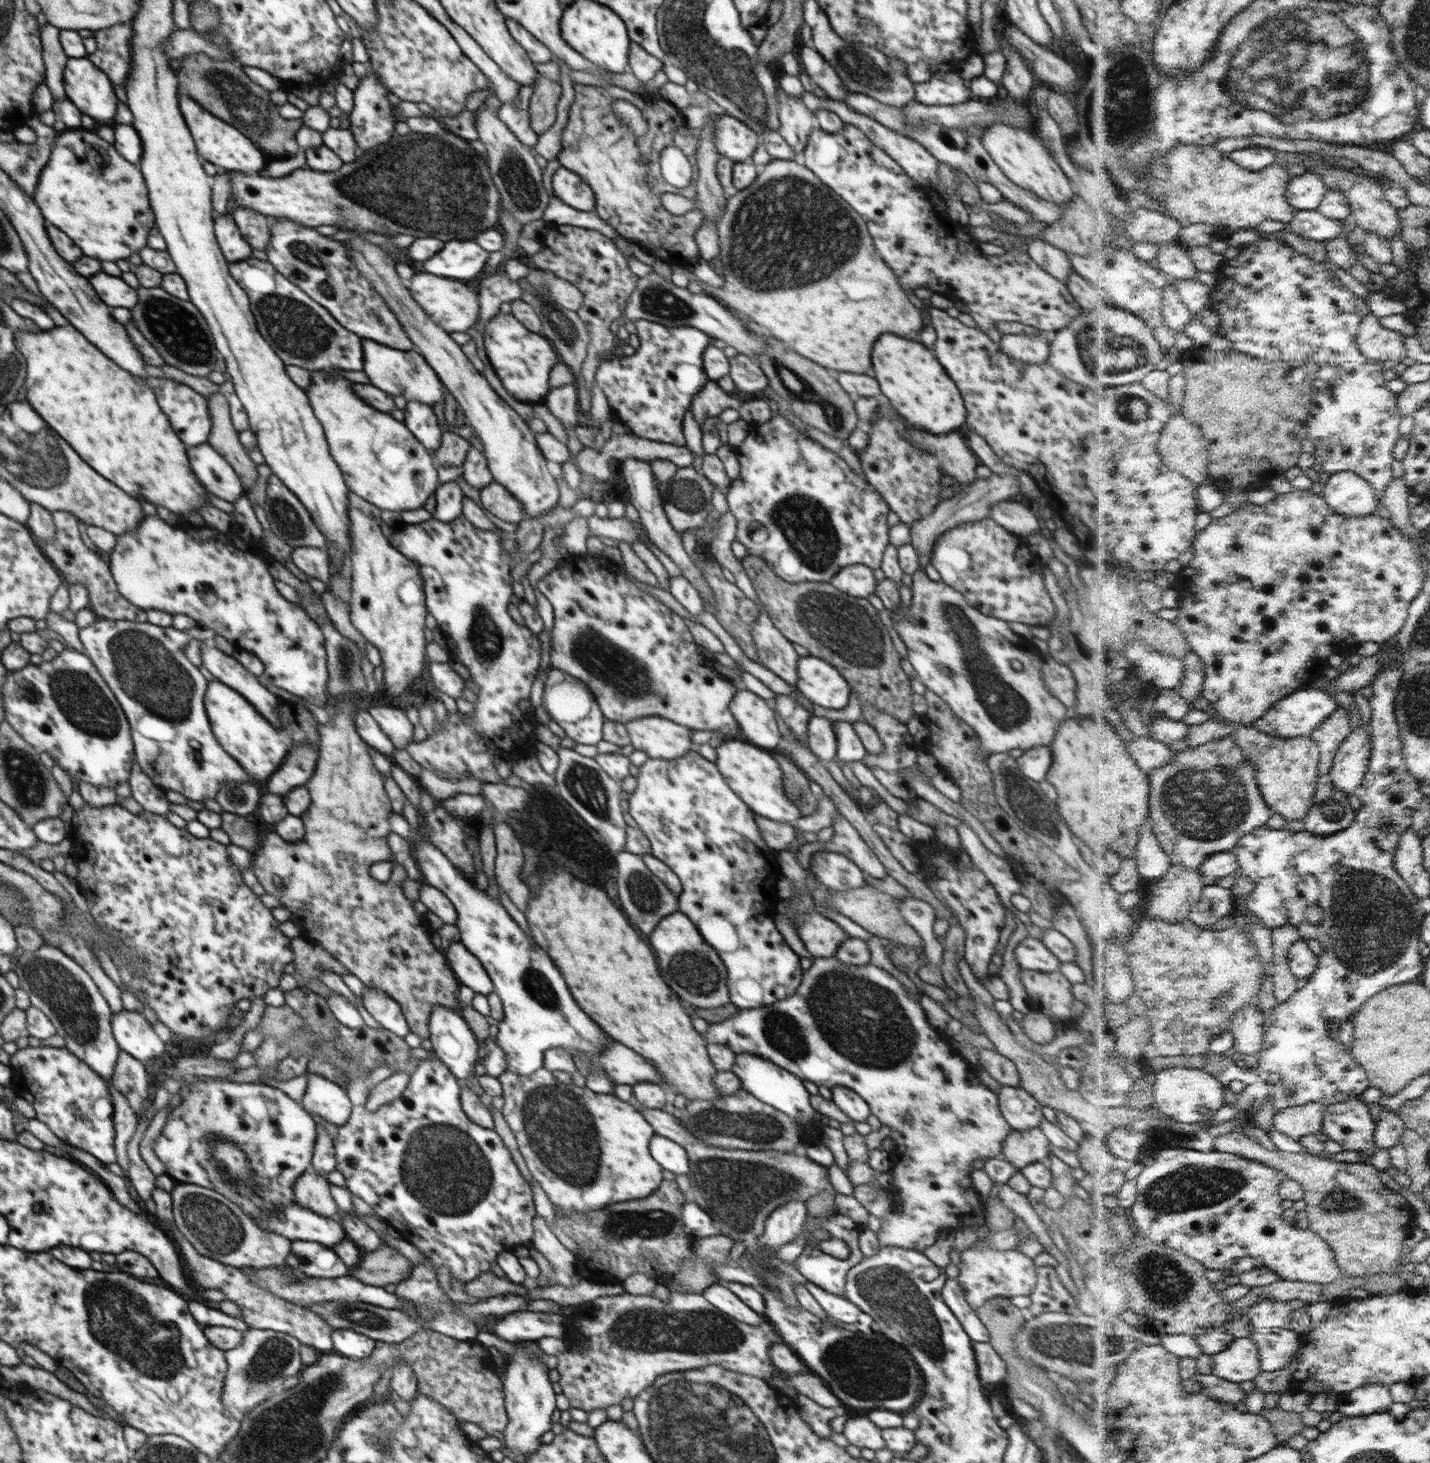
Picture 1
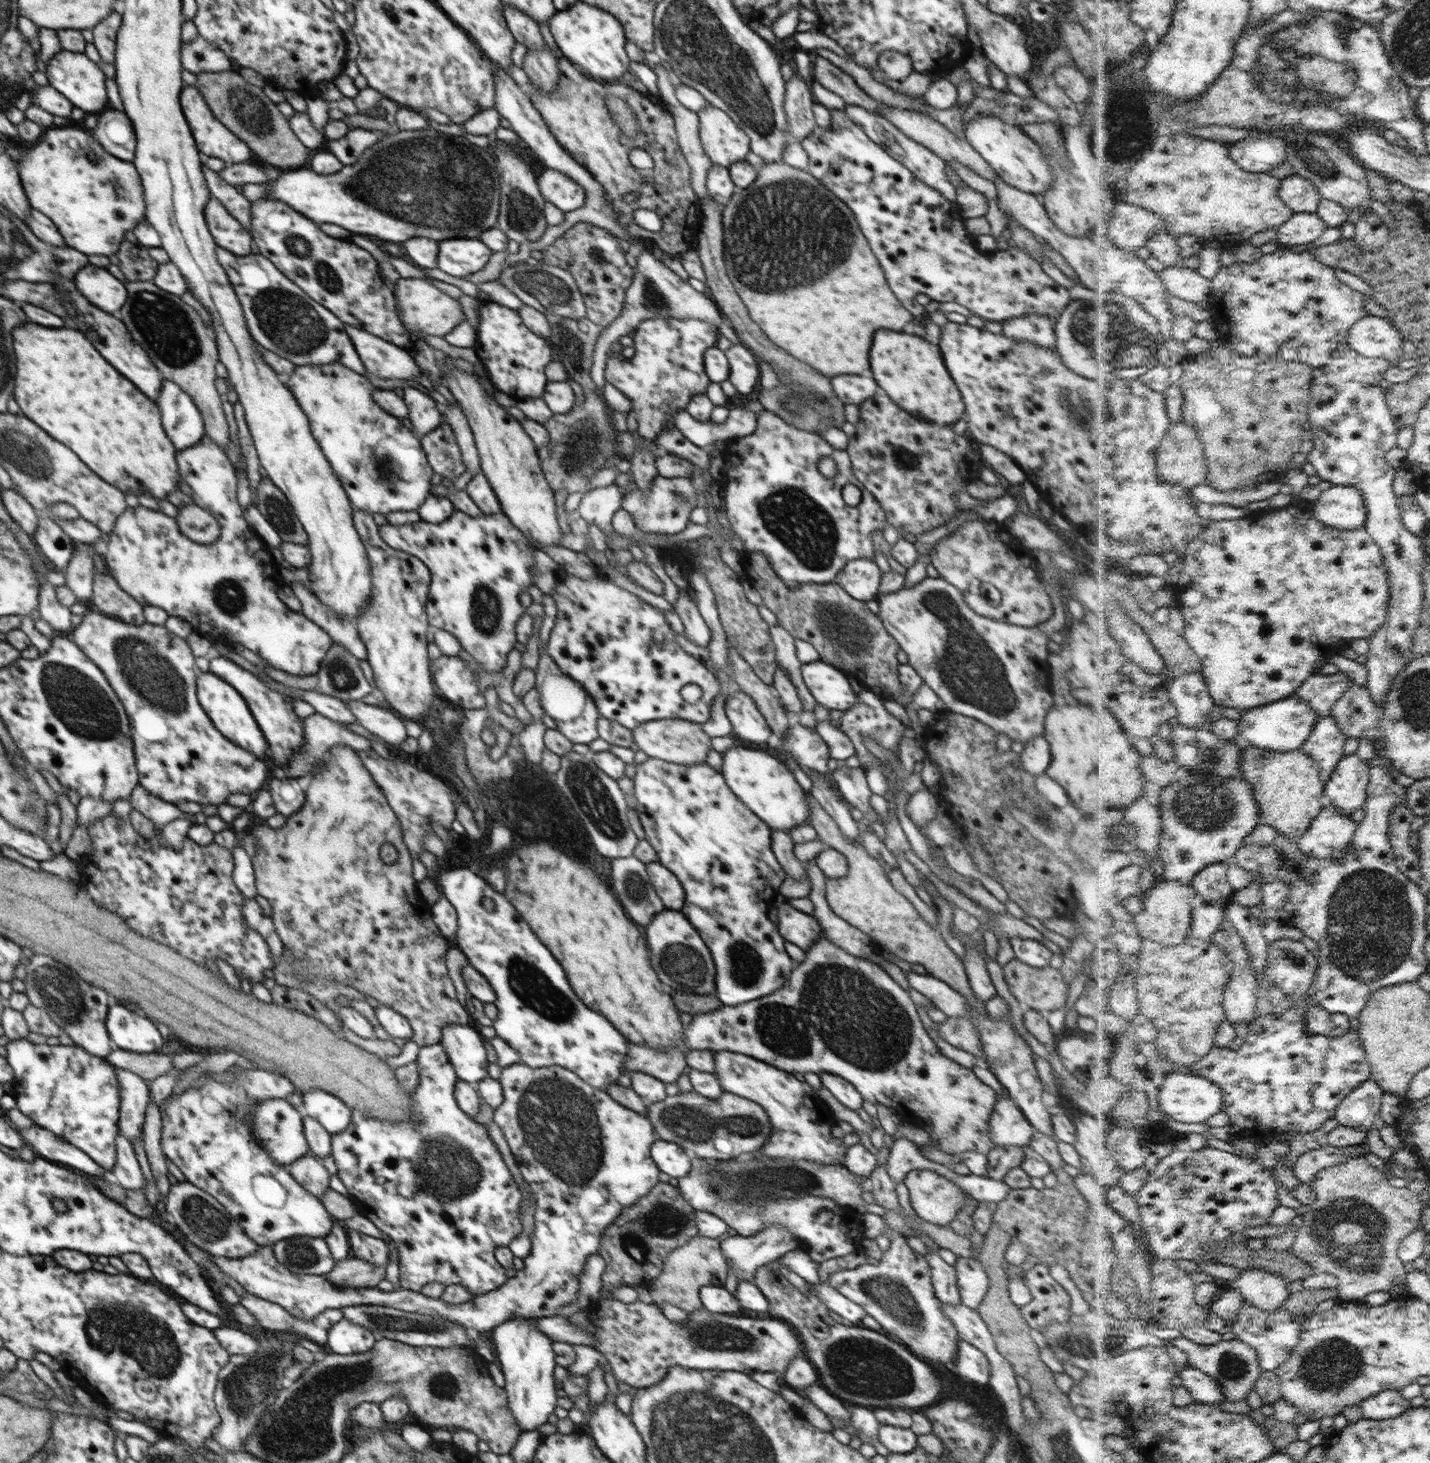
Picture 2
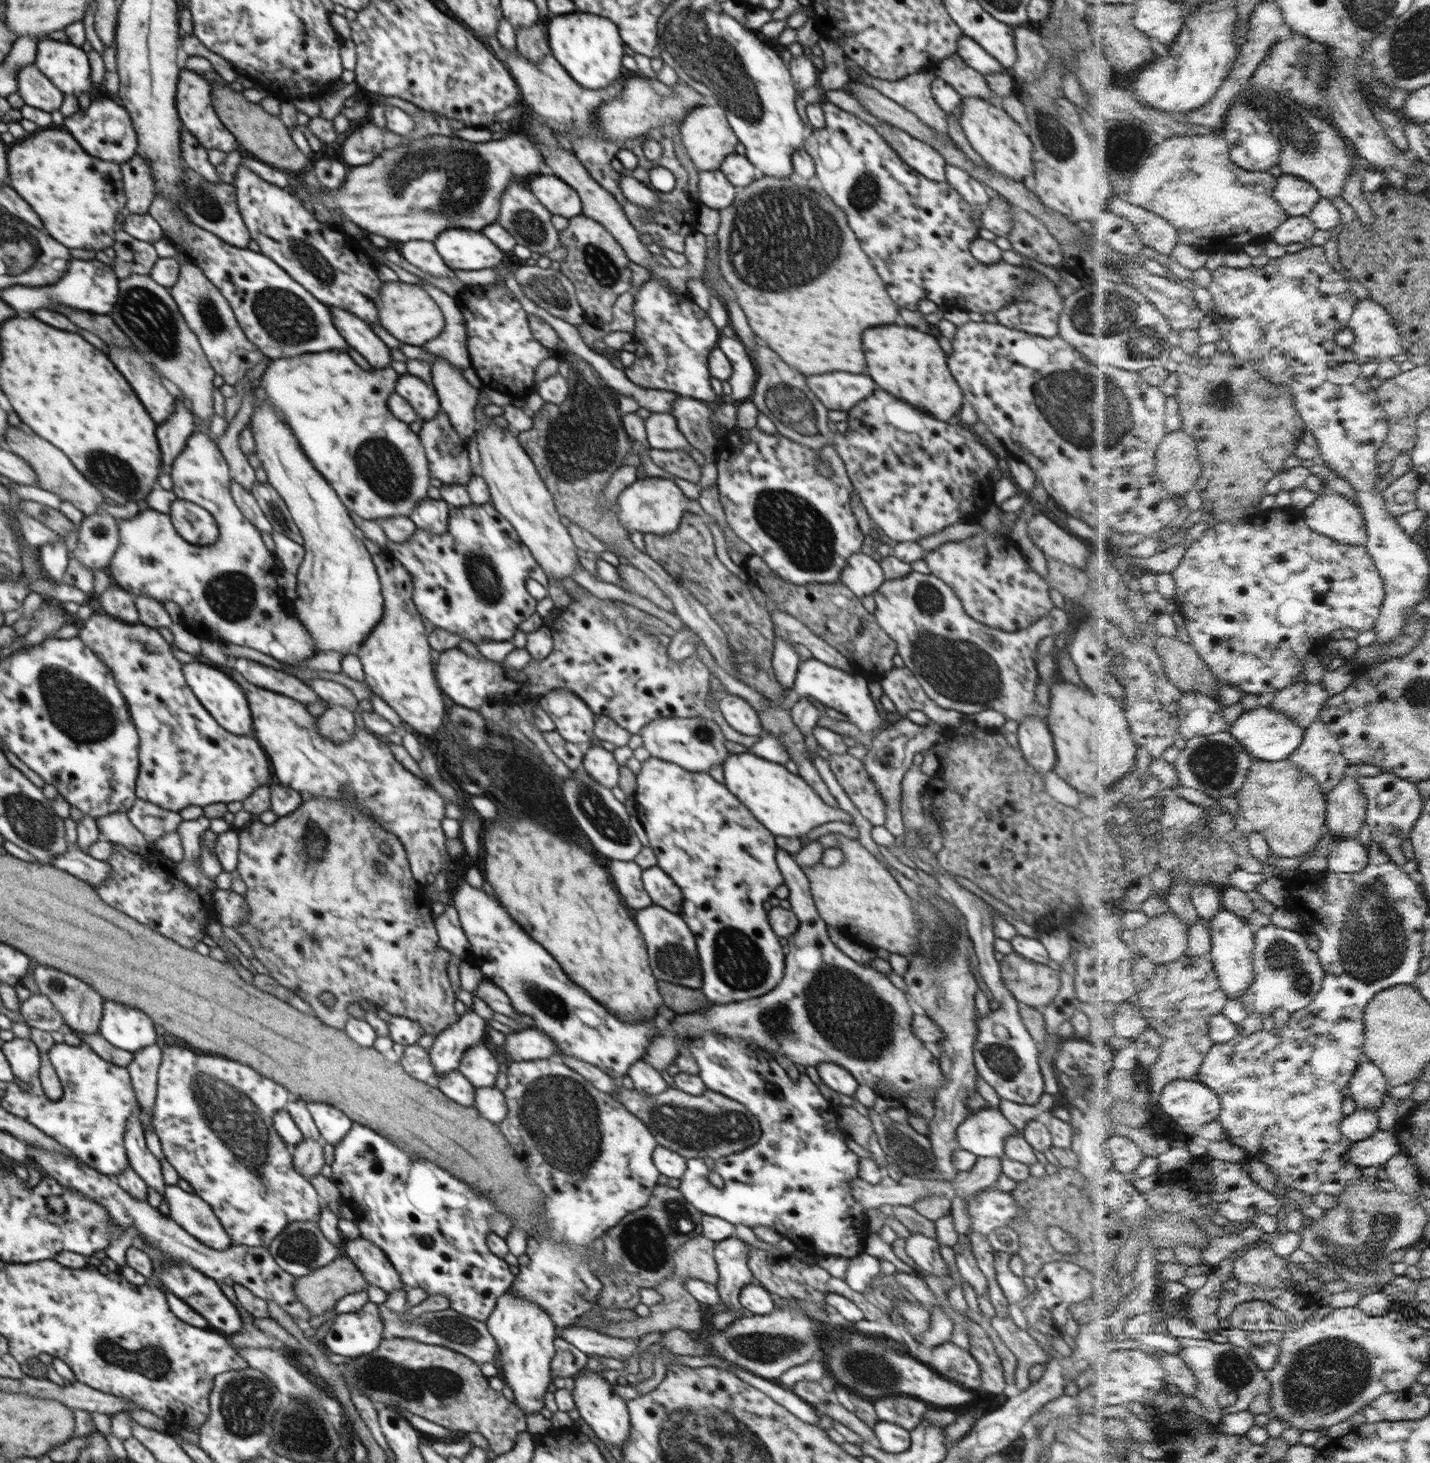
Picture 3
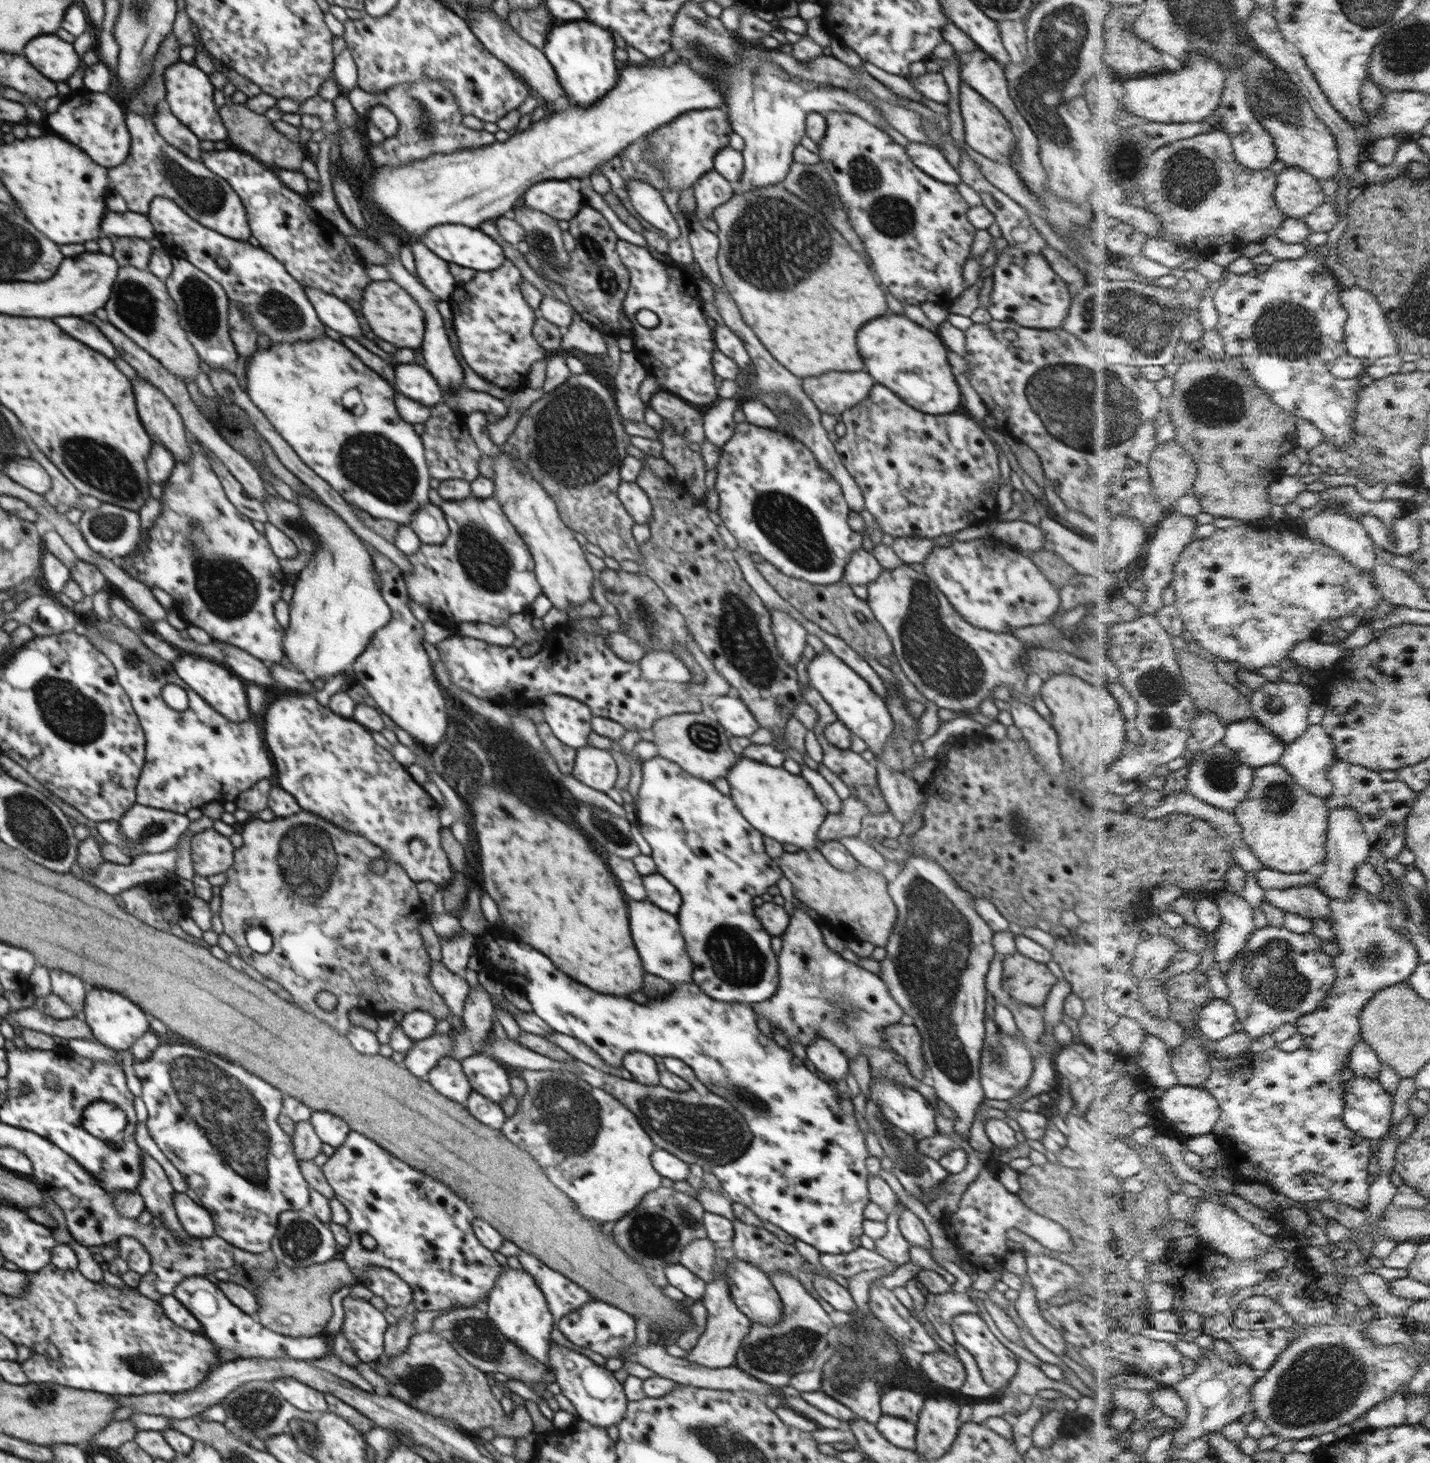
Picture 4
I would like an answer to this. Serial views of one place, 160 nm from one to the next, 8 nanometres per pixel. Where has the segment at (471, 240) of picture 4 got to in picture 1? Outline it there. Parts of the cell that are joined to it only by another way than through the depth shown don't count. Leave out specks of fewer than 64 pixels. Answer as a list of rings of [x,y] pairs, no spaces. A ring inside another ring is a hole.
[[[448,242],[438,254],[428,258],[422,266],[434,276],[454,280],[470,280],[482,272],[489,252],[482,250],[476,242]]]

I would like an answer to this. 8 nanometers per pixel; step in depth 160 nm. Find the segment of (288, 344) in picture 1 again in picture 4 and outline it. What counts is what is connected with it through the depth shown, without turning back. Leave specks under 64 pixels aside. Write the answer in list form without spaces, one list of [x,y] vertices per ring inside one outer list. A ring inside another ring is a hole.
[[[154,197],[147,212],[163,250],[173,258],[188,260],[222,285],[232,303],[242,307],[257,334],[266,334],[270,342],[298,342],[325,336],[325,324],[307,300],[305,288],[262,247],[234,240],[190,218],[173,200]],[[217,255],[228,261],[228,269],[218,267]]]

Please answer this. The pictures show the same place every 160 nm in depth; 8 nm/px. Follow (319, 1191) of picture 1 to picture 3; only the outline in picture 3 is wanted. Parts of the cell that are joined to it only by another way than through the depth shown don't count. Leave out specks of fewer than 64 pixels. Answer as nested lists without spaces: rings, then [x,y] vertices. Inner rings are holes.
[[[303,1137],[297,1145],[291,1148],[293,1153],[293,1168],[306,1179],[321,1173],[324,1161],[324,1141]]]

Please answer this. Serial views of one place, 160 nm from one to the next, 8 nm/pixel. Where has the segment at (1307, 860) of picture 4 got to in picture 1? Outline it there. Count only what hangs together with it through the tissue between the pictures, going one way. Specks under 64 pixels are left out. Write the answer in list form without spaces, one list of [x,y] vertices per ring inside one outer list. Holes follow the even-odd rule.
[[[1242,725],[1237,730],[1235,740],[1245,748],[1247,756],[1255,764],[1262,794],[1273,808],[1273,814],[1280,814],[1288,821],[1308,819],[1320,787],[1320,743],[1314,737],[1275,737],[1248,725]]]

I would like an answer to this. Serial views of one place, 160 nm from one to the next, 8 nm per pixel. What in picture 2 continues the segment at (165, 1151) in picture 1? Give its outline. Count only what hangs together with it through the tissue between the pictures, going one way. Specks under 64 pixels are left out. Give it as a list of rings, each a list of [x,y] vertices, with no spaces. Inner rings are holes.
[[[268,1099],[256,1103],[251,1110],[254,1135],[265,1144],[265,1151],[277,1164],[289,1166],[309,1152],[302,1116],[287,1099]]]

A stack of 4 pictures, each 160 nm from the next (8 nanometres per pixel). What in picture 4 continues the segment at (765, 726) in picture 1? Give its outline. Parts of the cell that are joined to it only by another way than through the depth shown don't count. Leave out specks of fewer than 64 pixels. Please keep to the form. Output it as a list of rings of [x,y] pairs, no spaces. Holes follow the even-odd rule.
[[[721,695],[709,700],[710,714],[732,736],[746,736],[746,738],[749,738],[760,727],[755,715],[749,711],[742,699]]]

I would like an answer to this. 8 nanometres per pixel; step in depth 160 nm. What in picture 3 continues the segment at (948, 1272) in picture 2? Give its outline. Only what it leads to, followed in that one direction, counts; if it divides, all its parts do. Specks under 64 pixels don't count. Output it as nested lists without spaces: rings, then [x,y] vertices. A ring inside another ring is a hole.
[[[911,1232],[905,1240],[905,1251],[925,1273],[932,1276],[947,1275],[937,1239]]]

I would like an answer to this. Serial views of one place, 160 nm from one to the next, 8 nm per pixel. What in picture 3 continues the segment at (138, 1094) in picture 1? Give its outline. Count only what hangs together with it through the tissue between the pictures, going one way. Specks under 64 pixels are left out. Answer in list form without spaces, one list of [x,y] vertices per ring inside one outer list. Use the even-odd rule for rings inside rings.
[[[136,1107],[131,1112],[132,1116],[130,1116],[123,1145],[127,1150],[131,1167],[141,1176],[148,1187],[163,1195],[166,1184],[162,1179],[162,1167],[160,1161],[148,1150],[145,1143],[145,1134],[140,1126],[140,1120],[138,1120],[140,1111],[141,1109]]]

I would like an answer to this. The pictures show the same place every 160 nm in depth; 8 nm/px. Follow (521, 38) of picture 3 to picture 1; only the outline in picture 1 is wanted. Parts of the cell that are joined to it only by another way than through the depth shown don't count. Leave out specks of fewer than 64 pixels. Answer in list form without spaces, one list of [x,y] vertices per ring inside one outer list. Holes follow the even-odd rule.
[[[538,73],[534,80],[533,95],[530,100],[529,113],[531,116],[531,127],[536,134],[540,135],[557,119],[557,104],[563,94],[560,82],[546,79]]]

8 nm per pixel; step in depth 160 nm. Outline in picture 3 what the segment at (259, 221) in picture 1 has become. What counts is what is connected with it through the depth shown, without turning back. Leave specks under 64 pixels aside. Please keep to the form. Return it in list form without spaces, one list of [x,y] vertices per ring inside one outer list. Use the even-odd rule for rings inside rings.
[[[181,128],[182,164],[193,169],[200,177],[210,182],[221,182],[216,168],[209,162],[206,149],[197,141],[197,138],[185,128]]]

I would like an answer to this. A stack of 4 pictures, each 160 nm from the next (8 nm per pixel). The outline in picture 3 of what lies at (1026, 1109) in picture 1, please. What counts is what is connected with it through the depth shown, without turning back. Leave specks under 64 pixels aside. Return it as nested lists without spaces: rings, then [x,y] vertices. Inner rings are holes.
[[[984,1108],[967,1117],[956,1129],[956,1139],[960,1149],[969,1150],[977,1157],[1004,1158],[1005,1140],[1020,1134],[999,1108]]]

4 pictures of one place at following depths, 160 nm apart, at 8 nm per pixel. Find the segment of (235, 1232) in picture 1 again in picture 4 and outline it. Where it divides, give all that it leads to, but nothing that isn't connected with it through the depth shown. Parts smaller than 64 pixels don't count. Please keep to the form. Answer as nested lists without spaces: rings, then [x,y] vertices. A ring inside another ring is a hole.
[[[173,1191],[174,1208],[183,1229],[197,1239],[215,1235],[215,1224],[210,1213],[197,1205],[186,1193]]]

